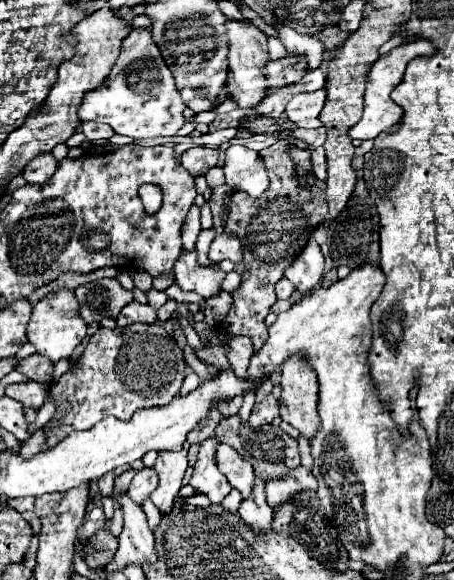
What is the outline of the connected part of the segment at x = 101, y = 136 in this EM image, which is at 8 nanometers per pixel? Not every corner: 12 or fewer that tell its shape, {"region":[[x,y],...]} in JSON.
{"region":[[83,124],[87,144],[115,134],[107,124]]}

